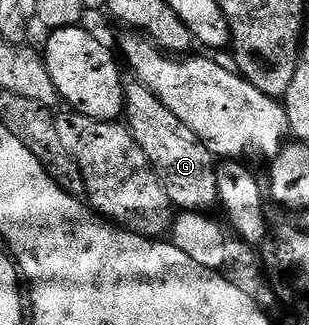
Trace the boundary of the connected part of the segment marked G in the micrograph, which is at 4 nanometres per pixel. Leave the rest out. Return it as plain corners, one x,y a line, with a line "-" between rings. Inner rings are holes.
137,81
123,84
123,115
171,204
179,211
214,212
214,207
220,206
215,172
217,157
203,144
201,137
197,137
189,125
184,125
170,109
165,109
165,105

